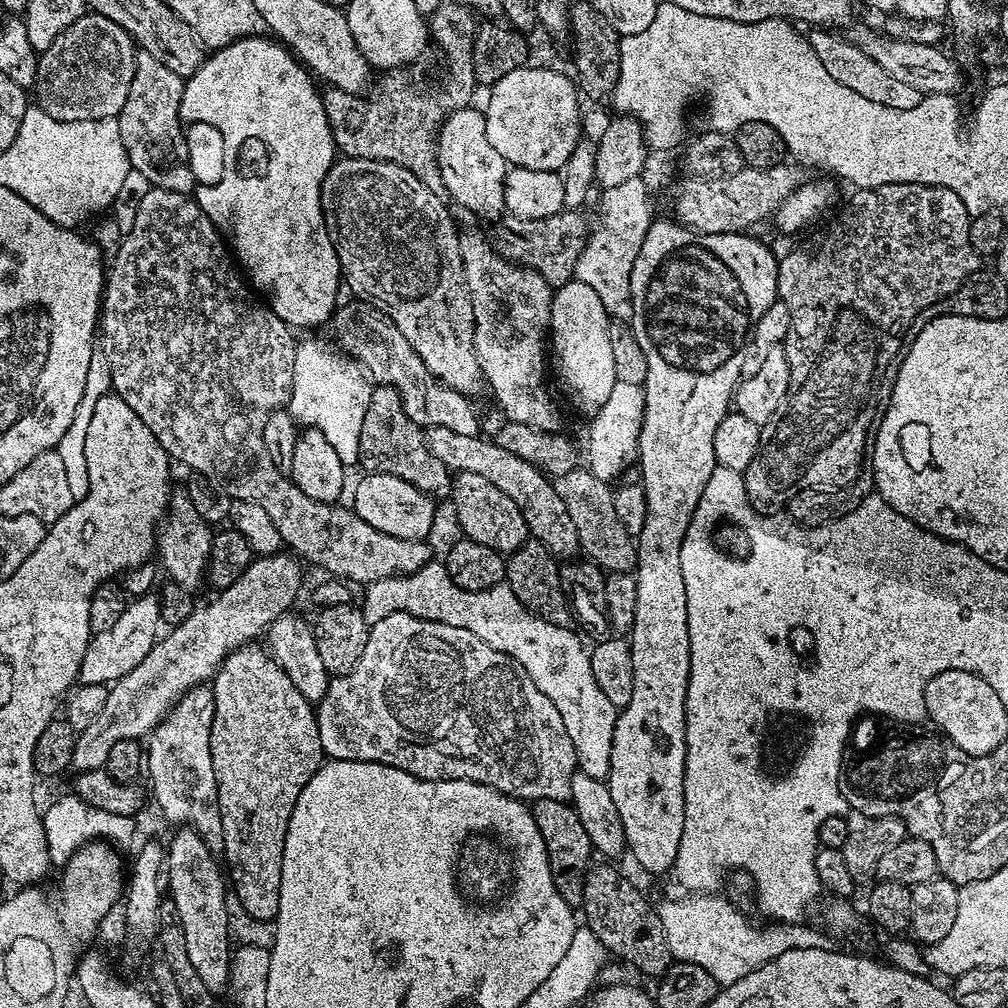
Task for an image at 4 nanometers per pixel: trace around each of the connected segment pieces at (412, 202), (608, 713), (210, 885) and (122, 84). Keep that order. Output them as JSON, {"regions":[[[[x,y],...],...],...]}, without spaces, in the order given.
{"regions":[[[[337,159],[332,169],[324,175],[324,182],[320,187],[320,205],[324,211],[324,225],[328,227],[332,245],[336,247],[340,275],[347,291],[349,288],[354,295],[360,296],[356,298],[363,298],[373,308],[389,316],[394,322],[394,326],[398,326],[398,330],[402,330],[406,342],[410,342],[410,346],[414,346],[414,350],[418,350],[418,358],[422,358],[422,362],[426,362],[426,366],[436,376],[439,383],[465,394],[473,394],[472,392],[479,390],[480,384],[482,388],[482,373],[476,357],[476,327],[472,313],[472,299],[468,296],[468,283],[464,280],[464,263],[460,253],[461,233],[456,232],[456,224],[452,221],[451,214],[448,213],[449,205],[447,203],[444,205],[440,199],[442,199],[441,193],[429,190],[410,170],[385,160]]],[[[430,562],[412,576],[391,576],[389,580],[379,580],[367,585],[365,592],[368,593],[364,596],[362,611],[370,626],[382,622],[382,618],[386,618],[392,612],[409,612],[410,615],[423,620],[437,620],[450,626],[462,626],[462,630],[470,630],[478,634],[482,642],[494,646],[494,650],[504,652],[511,660],[518,661],[522,670],[530,674],[534,686],[538,686],[538,690],[542,690],[542,694],[546,694],[546,698],[550,698],[550,702],[558,706],[558,714],[562,714],[566,734],[570,734],[570,742],[574,742],[579,771],[589,774],[592,778],[605,779],[618,709],[606,698],[606,694],[599,690],[598,684],[592,677],[592,658],[589,649],[587,647],[584,649],[583,642],[571,632],[571,627],[556,624],[553,620],[527,608],[522,602],[518,602],[514,590],[510,590],[506,582],[481,592],[462,590],[452,584],[447,570],[440,562]]],[[[176,830],[176,832],[172,836],[172,841],[166,844],[166,892],[167,895],[172,900],[174,906],[177,907],[177,918],[180,921],[182,926],[182,930],[185,932],[185,946],[186,952],[189,954],[190,963],[194,966],[194,969],[197,970],[198,975],[202,978],[203,985],[206,986],[207,990],[215,993],[220,994],[224,988],[227,989],[230,984],[230,947],[228,948],[228,904],[224,901],[224,888],[226,892],[226,876],[225,873],[222,871],[221,865],[218,863],[216,865],[216,860],[214,857],[213,849],[208,847],[208,843],[202,839],[198,833],[193,832],[191,830]]],[[[86,14],[78,18],[36,61],[35,103],[50,118],[62,122],[115,120],[126,106],[128,87],[134,78],[138,45],[122,26],[110,18]]]]}

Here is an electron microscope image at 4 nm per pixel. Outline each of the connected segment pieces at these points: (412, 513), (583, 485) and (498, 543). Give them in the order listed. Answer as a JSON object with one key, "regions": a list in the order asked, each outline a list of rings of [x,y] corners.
{"regions":[[[[369,472],[363,478],[365,480],[357,486],[350,501],[362,522],[394,538],[422,540],[429,535],[427,532],[432,528],[433,501],[426,493],[389,472]]],[[[577,466],[555,477],[554,483],[558,498],[562,498],[562,502],[566,502],[566,510],[570,510],[583,555],[588,555],[587,559],[605,573],[632,572],[637,566],[637,541],[622,526],[622,522],[618,522],[618,514],[614,514],[613,485],[602,478],[594,478],[594,474],[584,466]]],[[[456,472],[452,482],[452,495],[450,497],[452,508],[456,511],[456,520],[465,537],[474,542],[482,542],[482,546],[490,546],[501,554],[516,552],[530,539],[526,526],[526,518],[522,518],[522,510],[494,482],[486,482],[482,474],[469,472]]]]}

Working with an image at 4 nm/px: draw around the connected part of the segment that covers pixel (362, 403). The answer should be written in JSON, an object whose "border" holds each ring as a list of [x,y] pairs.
{"border":[[[301,343],[296,349],[294,358],[294,386],[292,387],[292,397],[286,405],[286,411],[297,425],[317,428],[334,446],[334,451],[338,453],[338,458],[342,458],[345,466],[355,465],[360,458],[358,442],[362,434],[362,418],[366,418],[366,410],[370,406],[370,394],[373,385],[370,383],[365,371],[357,361],[343,351],[335,352],[332,348],[327,348],[324,344],[304,344]]]}

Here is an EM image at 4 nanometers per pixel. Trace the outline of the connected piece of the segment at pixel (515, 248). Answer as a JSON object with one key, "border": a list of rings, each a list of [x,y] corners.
{"border":[[[565,210],[554,214],[549,220],[543,221],[540,236],[523,236],[520,232],[504,232],[498,240],[498,251],[505,260],[519,262],[539,272],[545,282],[553,289],[560,288],[576,274],[576,263],[586,246],[590,235],[590,224],[583,216],[584,212]]]}

